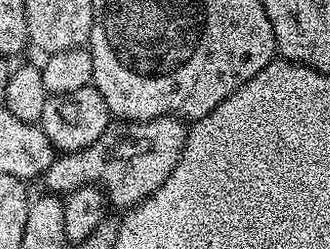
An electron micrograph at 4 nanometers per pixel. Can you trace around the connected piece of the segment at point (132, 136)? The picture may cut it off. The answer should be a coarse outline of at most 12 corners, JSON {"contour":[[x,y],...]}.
{"contour":[[176,116],[113,122],[58,155],[53,194],[95,184],[120,210],[142,204],[185,149]]}

